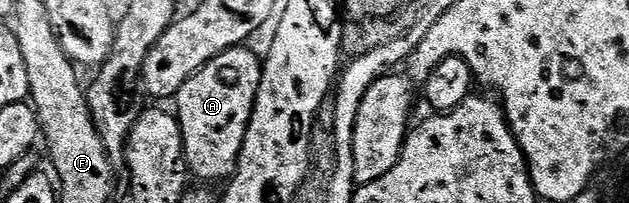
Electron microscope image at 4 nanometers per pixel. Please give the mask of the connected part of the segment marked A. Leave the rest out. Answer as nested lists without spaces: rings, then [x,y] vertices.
[[[249,46],[228,48],[219,54],[207,66],[203,66],[177,91],[175,97],[175,115],[181,123],[181,141],[185,147],[185,162],[190,173],[198,176],[198,181],[213,182],[232,177],[237,171],[237,160],[241,156],[241,147],[249,129],[249,119],[255,106],[257,91],[261,85],[262,57],[256,56]]]

